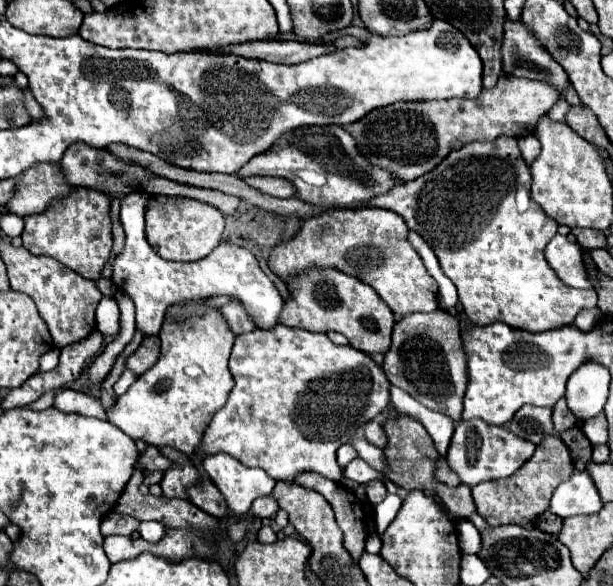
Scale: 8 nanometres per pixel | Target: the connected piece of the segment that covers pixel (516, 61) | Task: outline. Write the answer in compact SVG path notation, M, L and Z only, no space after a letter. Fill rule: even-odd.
M509 20L505 22L505 38L503 38L501 54L503 54L503 70L505 70L505 74L521 76L521 78L531 78L531 80L541 80L541 82L553 84L561 92L559 102L547 112L547 116L553 118L553 120L563 122L565 120L565 114L569 110L569 104L563 98L563 90L569 84L569 78L567 78L565 70L553 58L549 58L549 52L543 50L543 46L529 34L529 30L521 22L509 22Z

